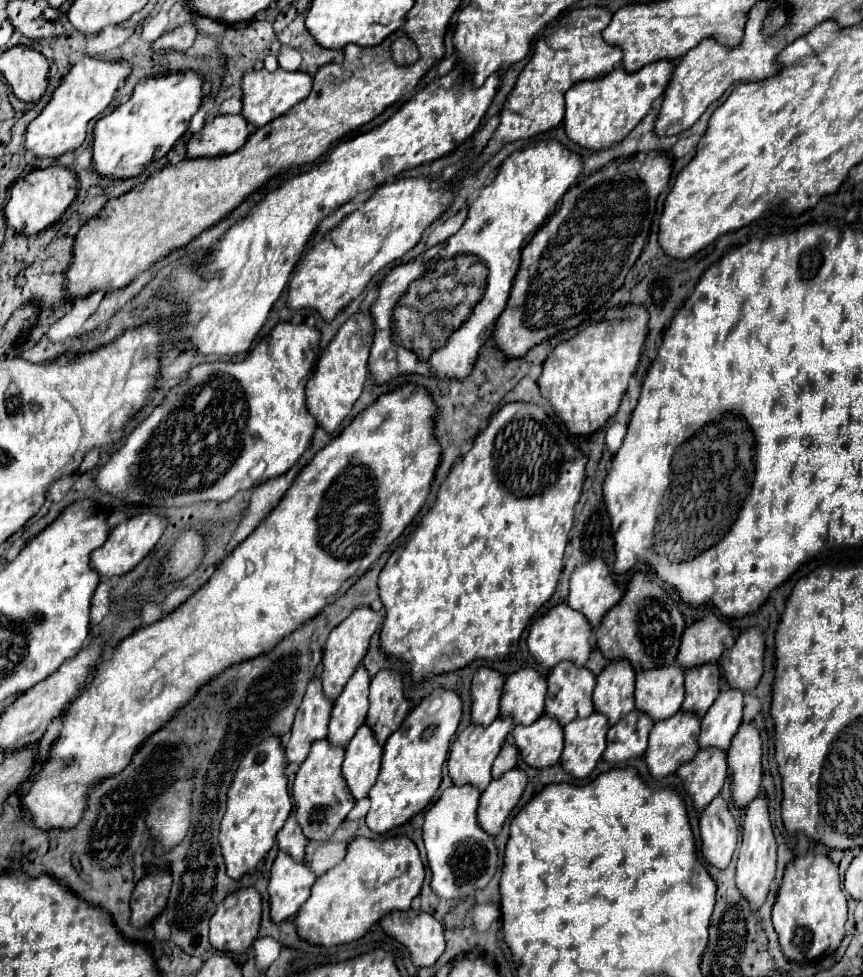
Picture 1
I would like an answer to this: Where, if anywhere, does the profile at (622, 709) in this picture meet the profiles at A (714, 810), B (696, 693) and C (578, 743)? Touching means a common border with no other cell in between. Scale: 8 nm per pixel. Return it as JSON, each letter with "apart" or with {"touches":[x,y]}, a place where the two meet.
{"A":"apart","B":"apart","C":{"touches":[603,715]}}

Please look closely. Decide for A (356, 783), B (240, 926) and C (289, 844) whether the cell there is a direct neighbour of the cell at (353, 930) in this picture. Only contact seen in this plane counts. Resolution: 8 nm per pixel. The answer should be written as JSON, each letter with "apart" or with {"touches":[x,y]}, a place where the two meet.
{"A":"apart","B":"apart","C":"apart"}

